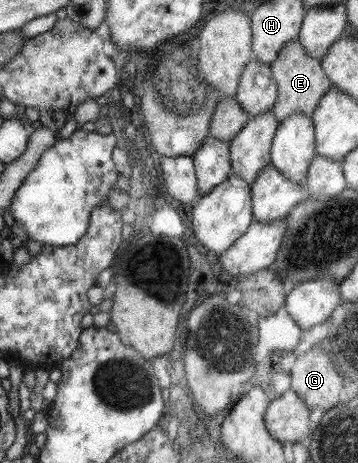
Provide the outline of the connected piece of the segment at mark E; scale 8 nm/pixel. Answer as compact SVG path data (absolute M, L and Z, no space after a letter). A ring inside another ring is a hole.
M298 38L285 45L275 61L270 63L269 68L278 87L278 99L271 108L278 122L286 119L287 116L292 116L292 113L304 113L311 117L319 99L332 87L331 82L327 79L327 74L324 73L321 59L309 57L303 47L299 45Z

